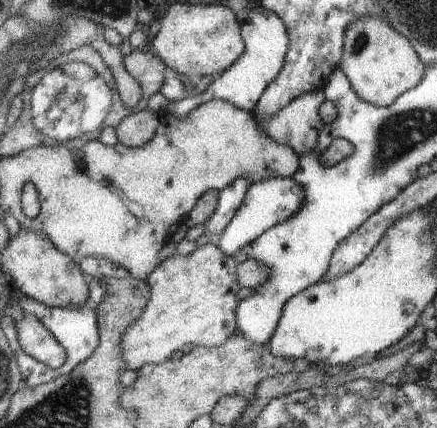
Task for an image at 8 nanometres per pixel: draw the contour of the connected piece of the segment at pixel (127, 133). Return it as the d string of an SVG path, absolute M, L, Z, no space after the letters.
M145 109L122 119L116 129L118 141L128 148L145 145L159 125L156 113Z

